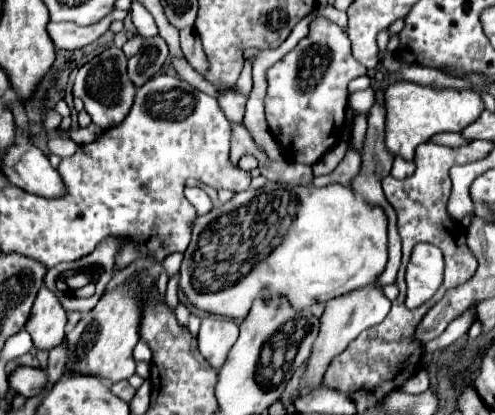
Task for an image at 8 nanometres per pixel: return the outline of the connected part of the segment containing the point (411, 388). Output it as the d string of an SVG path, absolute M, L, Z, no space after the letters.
M420 368L416 373L400 388L400 391L409 394L420 394L429 388L430 380L428 373Z

